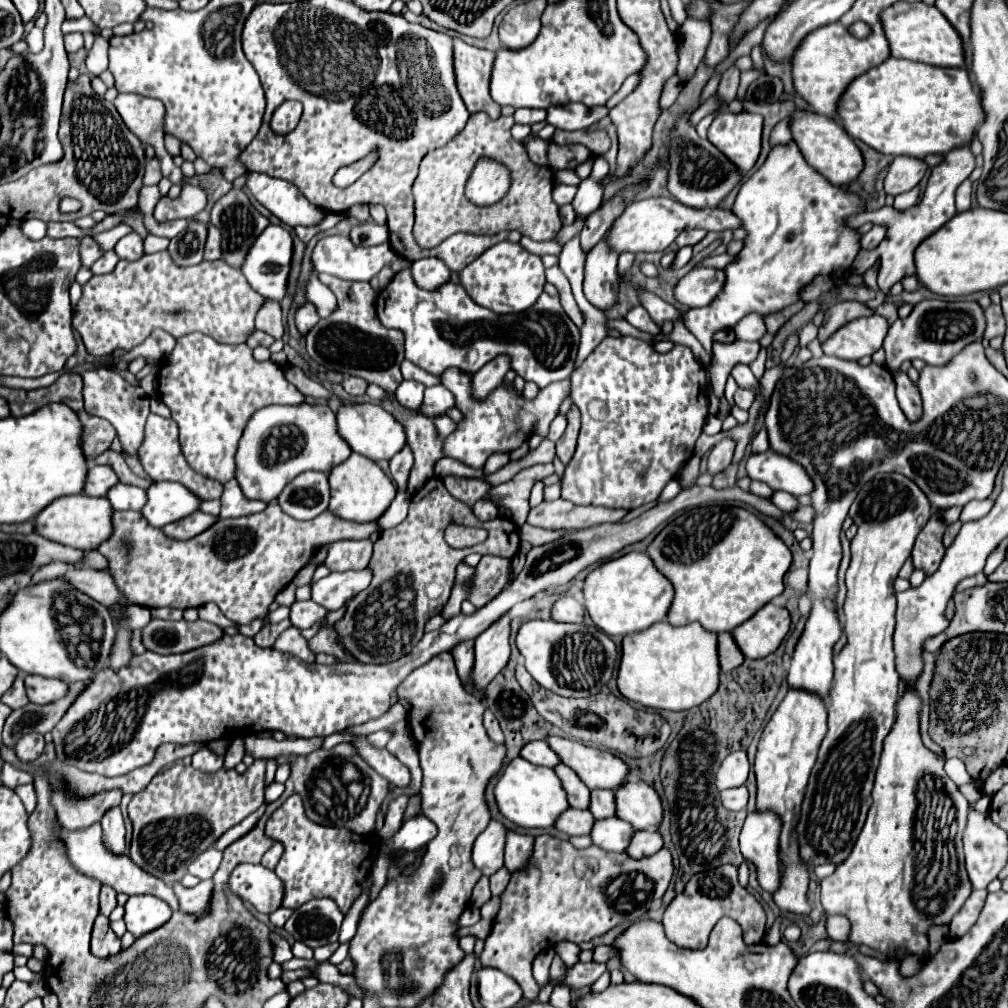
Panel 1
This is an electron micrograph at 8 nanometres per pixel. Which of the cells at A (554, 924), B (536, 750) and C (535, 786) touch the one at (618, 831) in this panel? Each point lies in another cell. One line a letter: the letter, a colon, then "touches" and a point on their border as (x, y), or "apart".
A: touches (607, 850)
B: apart
C: apart

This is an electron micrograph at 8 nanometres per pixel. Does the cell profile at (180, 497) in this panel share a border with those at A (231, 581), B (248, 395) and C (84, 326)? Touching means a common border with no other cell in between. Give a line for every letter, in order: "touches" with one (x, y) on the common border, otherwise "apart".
A: touches (148, 521)
B: apart
C: apart

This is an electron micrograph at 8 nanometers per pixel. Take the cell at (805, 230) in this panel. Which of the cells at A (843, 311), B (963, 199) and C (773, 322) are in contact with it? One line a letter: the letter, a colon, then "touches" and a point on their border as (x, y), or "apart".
A: apart
B: apart
C: touches (780, 311)

